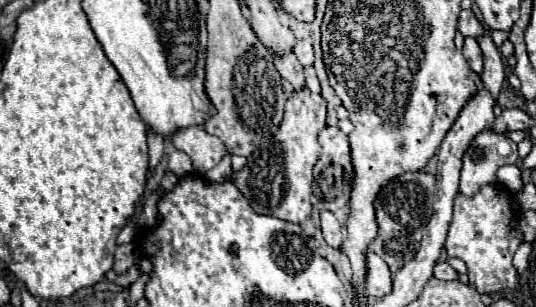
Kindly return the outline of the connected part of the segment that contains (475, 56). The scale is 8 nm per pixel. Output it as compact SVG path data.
M466 37L464 39L462 53L468 59L468 65L472 67L472 71L480 73L482 71L482 51L480 51L480 45L478 45L478 41L474 37Z

